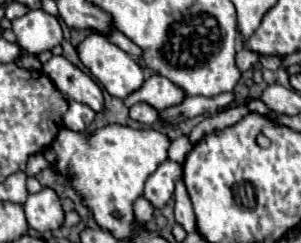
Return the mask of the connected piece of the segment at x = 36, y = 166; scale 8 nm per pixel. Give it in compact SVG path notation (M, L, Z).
M37 153L29 158L25 172L27 176L35 176L48 166L43 154Z

